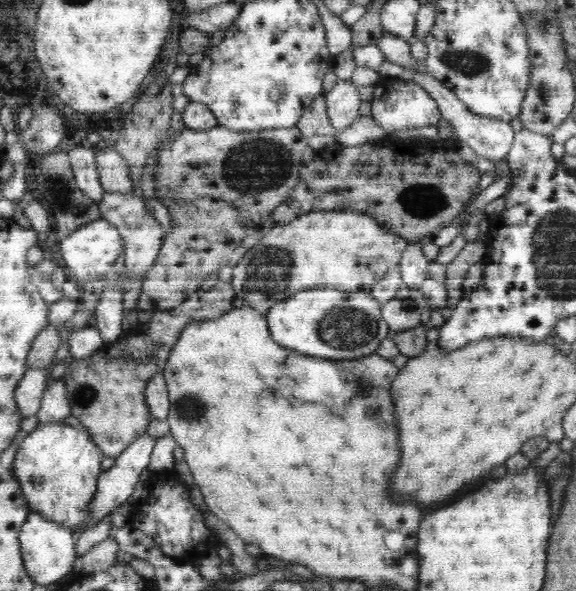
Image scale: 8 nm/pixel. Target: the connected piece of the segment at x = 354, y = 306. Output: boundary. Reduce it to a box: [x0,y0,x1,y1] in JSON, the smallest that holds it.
[265,288,389,361]

